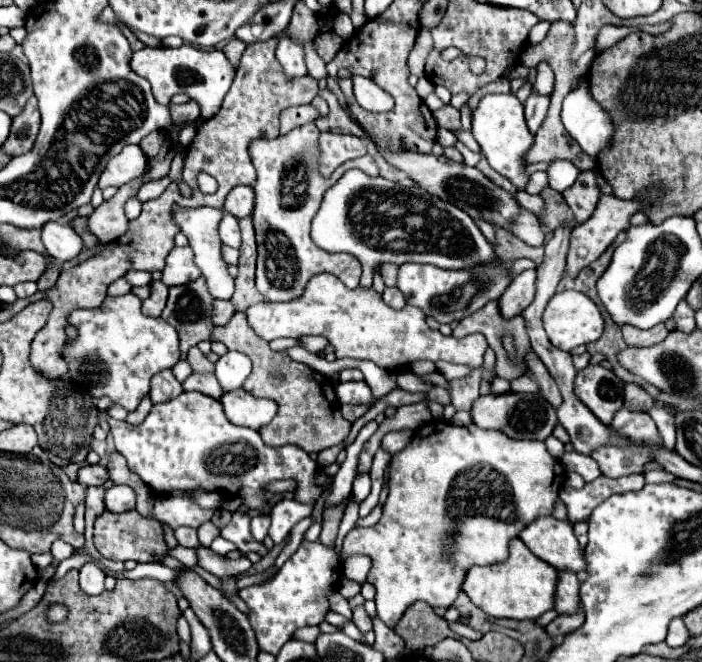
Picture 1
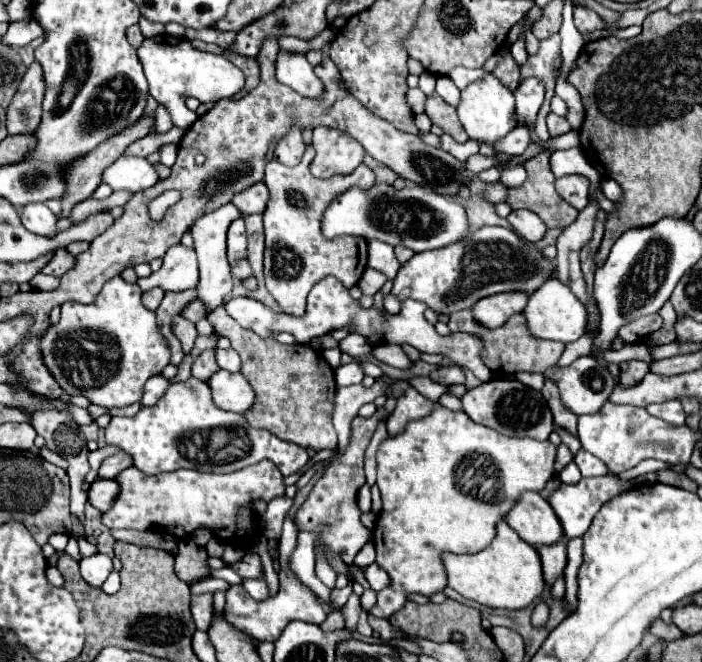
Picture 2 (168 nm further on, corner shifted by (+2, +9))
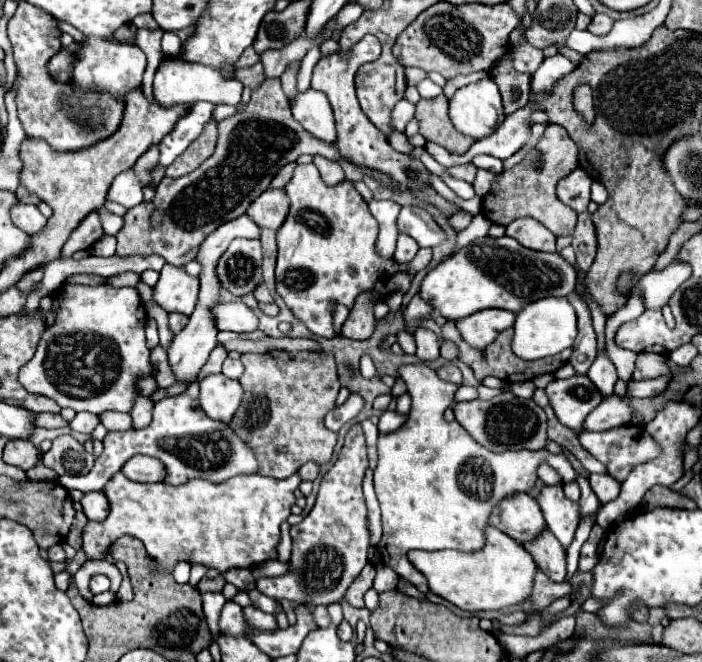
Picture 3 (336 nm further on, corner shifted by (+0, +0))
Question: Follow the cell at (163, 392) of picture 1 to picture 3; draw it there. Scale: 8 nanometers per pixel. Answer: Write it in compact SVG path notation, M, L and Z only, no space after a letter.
M139 396L139 398L135 400L133 410L131 410L131 418L133 418L133 428L135 428L135 430L149 426L149 422L151 422L151 410L153 410L151 398Z

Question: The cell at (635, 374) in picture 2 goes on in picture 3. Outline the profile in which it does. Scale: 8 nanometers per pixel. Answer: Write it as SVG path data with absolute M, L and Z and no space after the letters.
M641 352L637 354L637 366L633 380L645 380L645 378L659 378L667 374L667 358L663 354L653 352Z

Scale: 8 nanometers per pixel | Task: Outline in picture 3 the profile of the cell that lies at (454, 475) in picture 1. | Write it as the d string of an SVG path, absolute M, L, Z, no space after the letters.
M403 364L399 366L397 374L405 384L412 399L409 420L395 432L379 434L377 452L379 452L379 466L375 470L375 492L383 512L383 540L377 550L383 556L383 562L391 564L391 568L419 592L429 592L425 576L407 560L409 550L463 550L463 552L477 552L479 546L485 544L485 526L489 524L489 514L493 506L513 492L529 492L537 482L537 466L547 462L553 468L566 468L568 483L577 478L577 473L563 454L549 454L547 450L539 452L491 452L481 448L457 422L445 422L443 412L453 404L457 384L449 384L437 376L427 364Z

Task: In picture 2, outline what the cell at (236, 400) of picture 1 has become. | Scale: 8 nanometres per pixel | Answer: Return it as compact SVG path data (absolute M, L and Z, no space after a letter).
M217 371L207 385L213 391L213 401L219 409L233 413L247 413L255 405L255 393L241 373Z

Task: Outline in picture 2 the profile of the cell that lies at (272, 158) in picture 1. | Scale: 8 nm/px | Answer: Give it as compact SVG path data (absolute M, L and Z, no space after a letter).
M307 145L305 155L303 155L303 159L297 167L285 167L277 159L271 159L265 165L265 179L263 179L267 189L269 189L269 203L267 203L267 209L263 213L263 225L265 225L265 269L263 269L263 273L265 273L265 285L267 285L267 291L279 303L279 307L285 313L291 313L291 315L303 315L307 293L311 291L311 287L321 277L335 275L339 281L343 281L345 287L353 287L361 279L363 269L365 269L365 261L367 261L365 245L361 243L361 251L359 251L359 243L357 243L355 237L337 237L337 239L327 241L319 233L319 217L321 217L323 209L327 207L327 203L331 201L331 197L339 195L343 189L349 189L351 185L359 185L363 189L371 187L375 183L375 173L365 163L361 163L353 173L333 175L331 179L317 179L309 171L309 163L313 161L313 157L315 157L315 149L313 149L313 145Z

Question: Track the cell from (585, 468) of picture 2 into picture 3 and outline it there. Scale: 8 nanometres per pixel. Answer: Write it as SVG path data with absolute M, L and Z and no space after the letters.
M591 474L589 482L601 504L615 500L621 492L621 484L613 476L607 476L607 474Z

